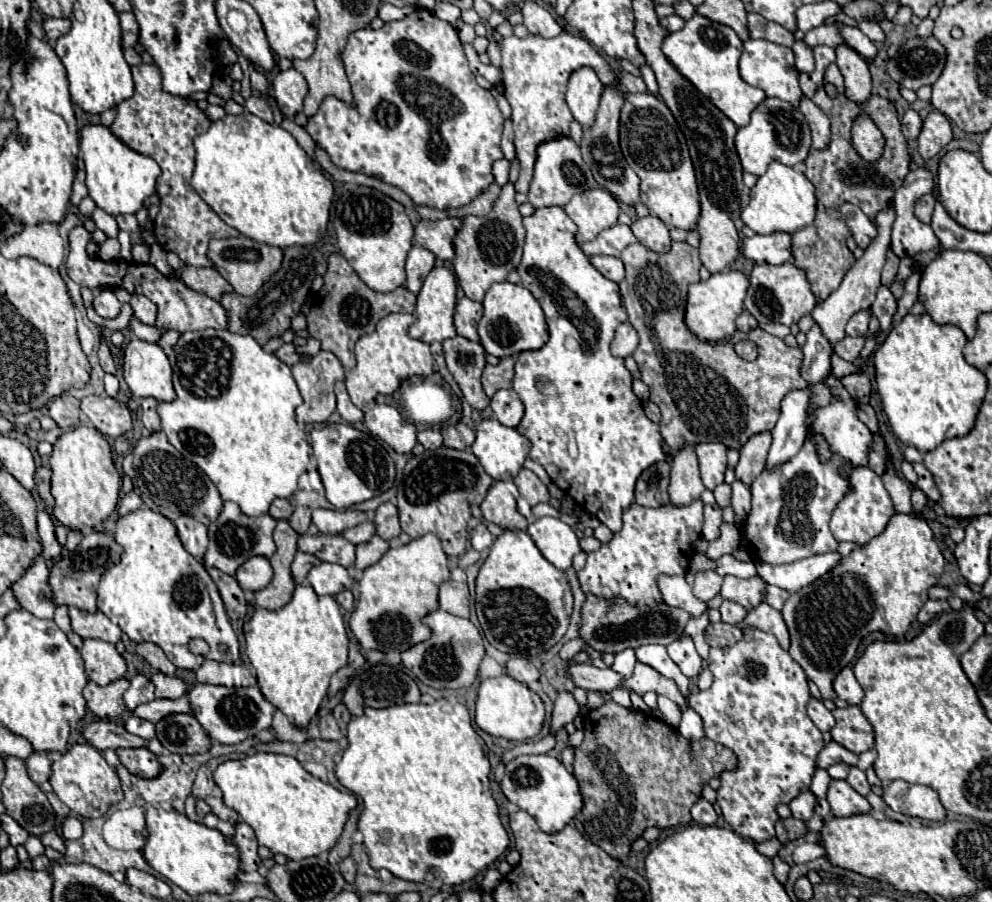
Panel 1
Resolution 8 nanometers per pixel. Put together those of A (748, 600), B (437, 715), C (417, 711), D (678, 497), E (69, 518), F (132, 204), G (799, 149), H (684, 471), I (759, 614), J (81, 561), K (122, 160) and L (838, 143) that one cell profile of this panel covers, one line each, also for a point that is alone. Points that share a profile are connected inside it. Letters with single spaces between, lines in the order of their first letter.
A
B C
D H
E
F K
G
I
J
L

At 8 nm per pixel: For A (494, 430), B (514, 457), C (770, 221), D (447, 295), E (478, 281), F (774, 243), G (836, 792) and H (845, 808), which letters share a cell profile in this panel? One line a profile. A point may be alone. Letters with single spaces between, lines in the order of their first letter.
A B
C
D
E
F
G H

